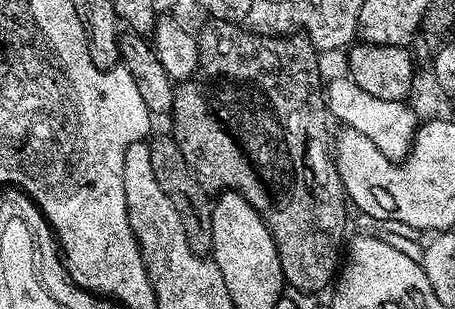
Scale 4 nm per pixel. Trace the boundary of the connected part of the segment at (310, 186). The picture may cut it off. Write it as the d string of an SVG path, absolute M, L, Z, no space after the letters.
M213 18L210 23L206 24L204 28L201 29L200 35L198 34L198 50L200 56L196 62L196 74L192 76L191 79L183 80L176 87L176 96L172 102L172 110L170 112L170 120L172 119L172 128L170 128L170 134L173 139L175 139L176 144L182 149L182 157L186 157L186 161L190 165L190 169L195 173L197 181L202 185L202 189L209 193L219 193L221 191L237 191L242 197L246 197L246 201L250 201L250 205L254 205L254 209L262 217L262 221L266 225L266 229L270 229L270 237L274 237L274 245L278 249L278 261L282 265L282 273L284 274L285 284L289 288L292 287L296 291L320 291L325 287L325 289L331 288L333 286L334 280L338 275L338 268L342 263L342 248L345 246L346 238L344 239L344 222L348 219L348 211L350 212L349 204L346 202L346 196L344 194L344 186L340 180L340 174L336 168L333 156L330 154L330 147L324 144L324 138L327 137L328 131L324 128L324 119L326 120L326 104L324 101L323 94L320 90L322 87L322 79L320 83L320 67L316 64L316 58L318 58L318 52L315 47L307 37L300 33L283 34L283 35L257 35L256 32L247 30L237 24L229 23L227 19L215 19Z

